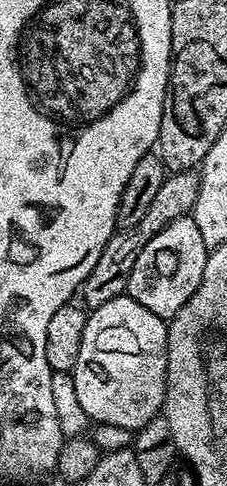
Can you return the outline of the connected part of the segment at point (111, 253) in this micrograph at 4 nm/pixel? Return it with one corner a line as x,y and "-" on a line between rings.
194,171
170,173
164,187
160,187
160,192
155,195
153,202
148,206
148,212
141,217
140,223
136,223
136,227
119,232
110,238
100,259
96,259
96,267
92,267
92,275
88,275
88,279
84,279
80,290
81,304
87,310
98,309
104,303
126,293
128,279
132,275
132,267
136,267
138,252
146,246
148,239
152,239
152,235
164,231
164,227
168,227
168,223
193,214
196,195
200,195
201,182
201,176

